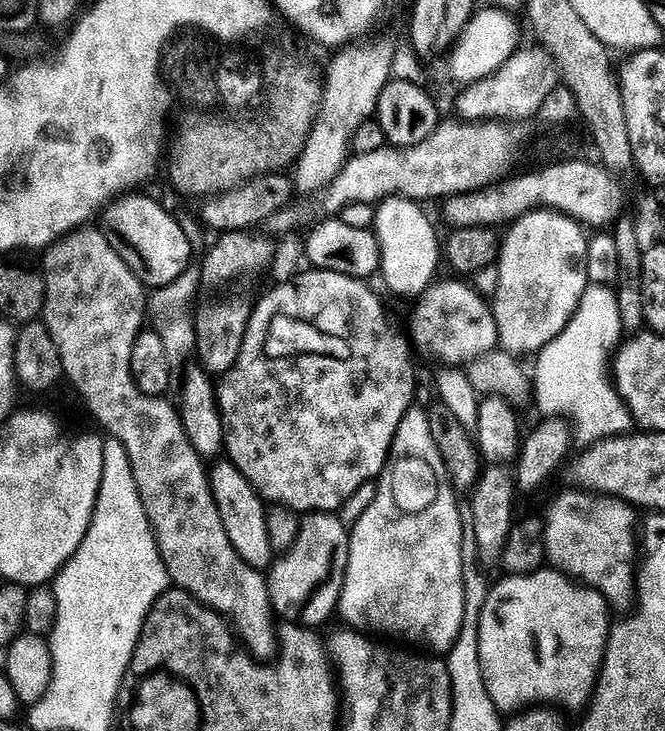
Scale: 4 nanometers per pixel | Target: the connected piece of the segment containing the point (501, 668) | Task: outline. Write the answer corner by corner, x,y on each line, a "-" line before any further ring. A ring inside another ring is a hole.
537,570
528,576
508,576
501,584
491,585
488,597
484,603
484,609
480,615
480,633
478,634
478,654
484,686
488,691
488,697
500,714
516,714
521,710
531,709
533,706
555,706
557,709
569,708
576,712
587,709
593,692
596,691
596,682
600,678
600,667
604,664
604,652
608,649
608,633
610,631
610,619
608,620
608,604
603,600
601,593
595,588
585,586
569,578
565,573
555,570

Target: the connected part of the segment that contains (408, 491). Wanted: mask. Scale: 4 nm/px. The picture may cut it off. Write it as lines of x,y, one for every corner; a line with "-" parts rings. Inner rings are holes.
409,411
404,421
398,426
396,437
392,439
392,449
388,451
388,461
380,471
375,481
376,493
372,496
372,505
360,516
356,525
351,525
348,541
348,565
344,571
344,585
340,591
338,616
345,620
349,629
360,634
381,632
384,636
397,636
400,640
409,640
412,644
425,644
427,651
432,654
447,654
456,644
460,631
464,628
464,536
466,540
466,520
460,517
460,508
456,505
458,492
449,480
446,466
439,456
438,448
430,434
430,422
424,412

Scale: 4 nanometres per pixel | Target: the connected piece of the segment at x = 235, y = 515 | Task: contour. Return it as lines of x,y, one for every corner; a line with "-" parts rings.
221,458
213,468
211,465
210,485
212,498
218,508
222,526
226,530
226,538
230,538
230,542
234,546
234,550
240,555
241,561
249,569
271,569
274,563
274,553
270,546
270,534
266,534
268,514
265,501
260,499
260,496
246,482
244,475
227,458

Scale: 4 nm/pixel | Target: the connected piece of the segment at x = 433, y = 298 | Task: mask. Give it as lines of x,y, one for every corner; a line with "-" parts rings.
451,279
432,283
419,297
420,305
416,308
416,340
422,347
429,348
438,359
444,360
440,362
445,365
467,366
487,352
497,351
500,339
489,301
475,287
467,288
463,279

